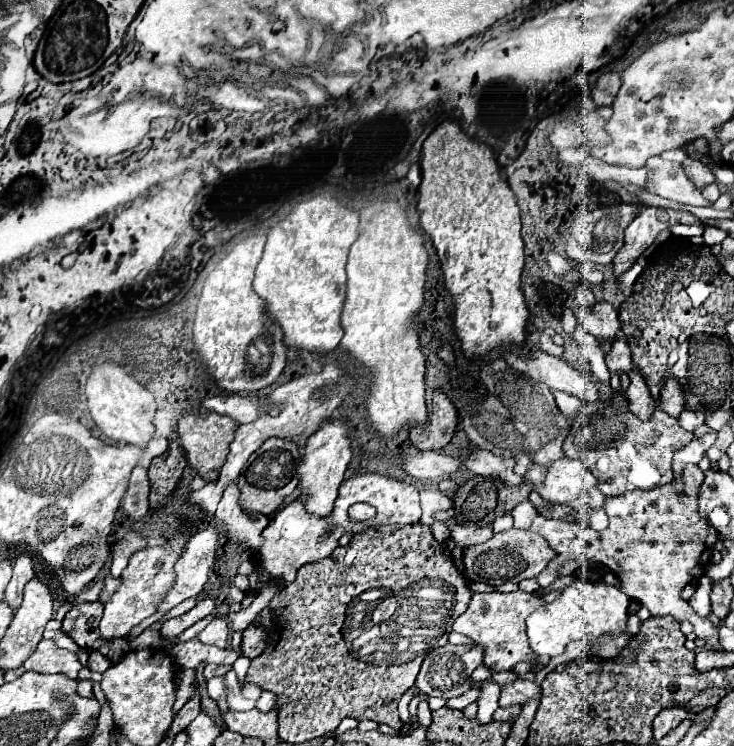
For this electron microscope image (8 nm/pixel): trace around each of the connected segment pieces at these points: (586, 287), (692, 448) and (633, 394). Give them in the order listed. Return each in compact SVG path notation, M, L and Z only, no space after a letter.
M581 283L576 288L575 303L581 305L581 307L591 307L591 303L595 303L595 297L593 297L589 283Z
M711 431L711 433L703 435L703 437L699 437L699 439L689 441L685 447L677 449L675 455L673 455L673 473L679 475L679 471L683 471L683 467L687 463L695 463L697 465L701 461L701 457L705 455L705 451L713 445L715 437L717 437L717 433Z
M633 369L629 373L629 379L631 379L631 385L627 387L627 397L629 397L629 411L635 411L641 419L647 419L647 415L651 415L651 411L659 409L653 405L653 399L651 399L651 393L647 389L647 383L645 383L645 377Z

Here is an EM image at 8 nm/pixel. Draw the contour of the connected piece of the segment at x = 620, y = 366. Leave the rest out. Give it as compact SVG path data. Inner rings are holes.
M623 337L613 341L613 349L611 355L607 355L607 365L611 373L629 373L633 369L633 361L631 361L631 349L627 345L627 341Z

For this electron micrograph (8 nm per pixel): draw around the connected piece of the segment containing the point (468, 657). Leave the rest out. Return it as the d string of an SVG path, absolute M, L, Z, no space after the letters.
M443 645L443 647L437 647L433 651L429 651L423 659L423 665L421 665L421 671L417 675L417 683L415 687L425 693L425 695L431 695L431 697L445 697L445 699L451 699L451 697L459 697L463 695L465 691L469 691L469 685L471 685L471 673L483 663L483 647L479 645Z

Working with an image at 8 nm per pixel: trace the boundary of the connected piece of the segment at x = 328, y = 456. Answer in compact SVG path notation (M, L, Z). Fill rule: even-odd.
M333 419L333 421L325 421L309 439L307 439L307 447L305 447L305 455L299 463L299 487L303 491L303 495L307 495L307 511L311 511L313 515L329 515L333 509L333 503L337 499L337 489L345 479L345 469L351 461L351 441L349 441L349 433L347 433L347 425L343 419Z

